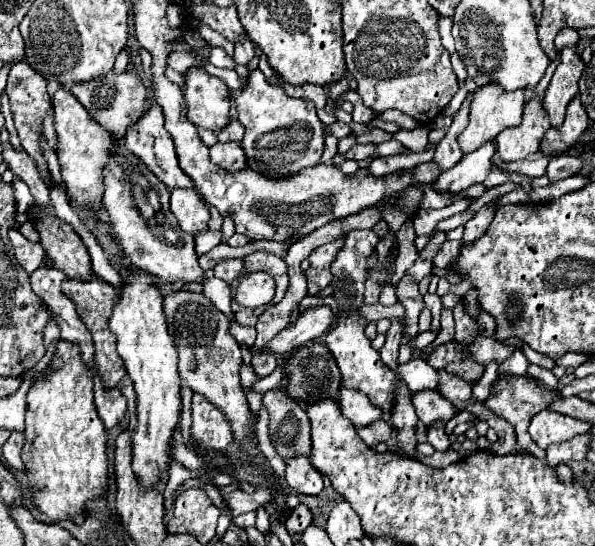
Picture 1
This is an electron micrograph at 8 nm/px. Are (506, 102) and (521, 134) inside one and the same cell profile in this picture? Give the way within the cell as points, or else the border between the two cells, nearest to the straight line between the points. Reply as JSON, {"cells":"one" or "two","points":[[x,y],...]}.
{"cells":"two","points":[[495,142],[495,138],[502,131],[504,131],[504,129],[515,127],[516,125],[519,125],[521,123],[525,103]]}

